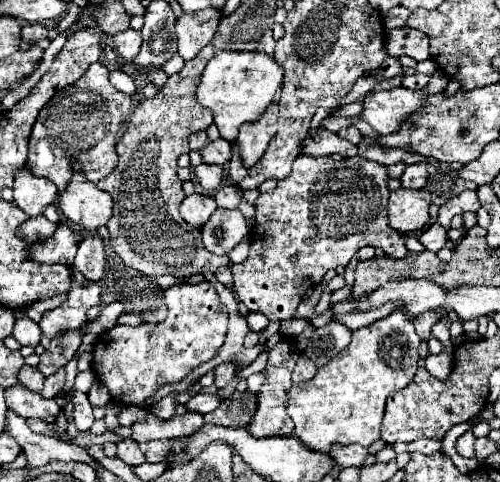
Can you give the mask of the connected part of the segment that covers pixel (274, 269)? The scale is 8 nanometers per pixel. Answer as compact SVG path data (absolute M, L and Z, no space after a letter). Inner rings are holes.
M299 155L293 163L291 175L281 179L271 193L259 195L259 199L255 201L255 229L261 231L253 233L249 257L243 263L233 265L231 269L235 289L247 309L265 315L269 321L291 319L307 289L313 287L311 277L317 277L319 283L329 269L335 269L337 265L347 265L351 257L365 245L379 247L385 255L395 259L405 257L407 247L403 245L403 239L397 231L391 231L387 223L387 183L387 167L359 155L341 161L335 161L331 157Z

